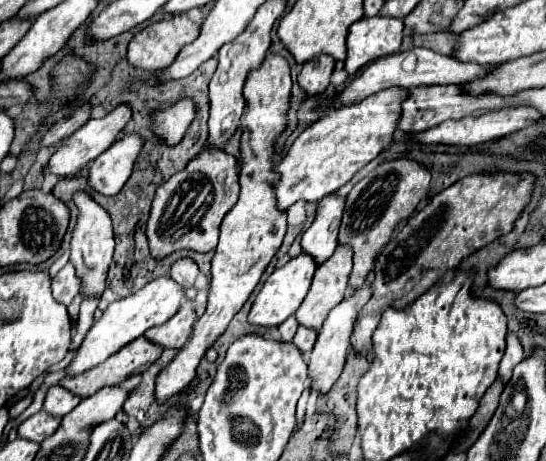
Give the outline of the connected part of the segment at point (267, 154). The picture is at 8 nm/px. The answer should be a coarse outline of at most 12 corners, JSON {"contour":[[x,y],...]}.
{"contour":[[267,52],[243,86],[241,194],[221,224],[205,314],[159,372],[183,392],[279,250],[287,212],[271,162],[289,62]]}

